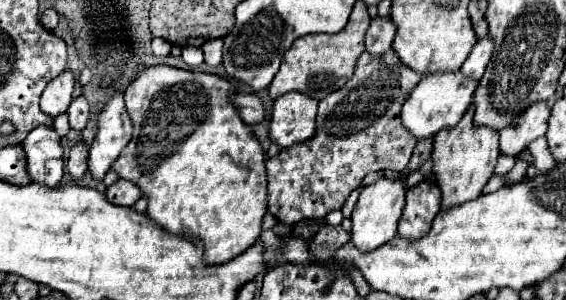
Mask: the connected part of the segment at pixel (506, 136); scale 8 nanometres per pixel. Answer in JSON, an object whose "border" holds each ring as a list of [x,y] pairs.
{"border":[[[533,103],[515,119],[515,125],[505,127],[499,137],[499,149],[503,155],[517,157],[521,151],[527,149],[527,145],[547,131],[547,119],[549,119],[549,105],[547,103]]]}

